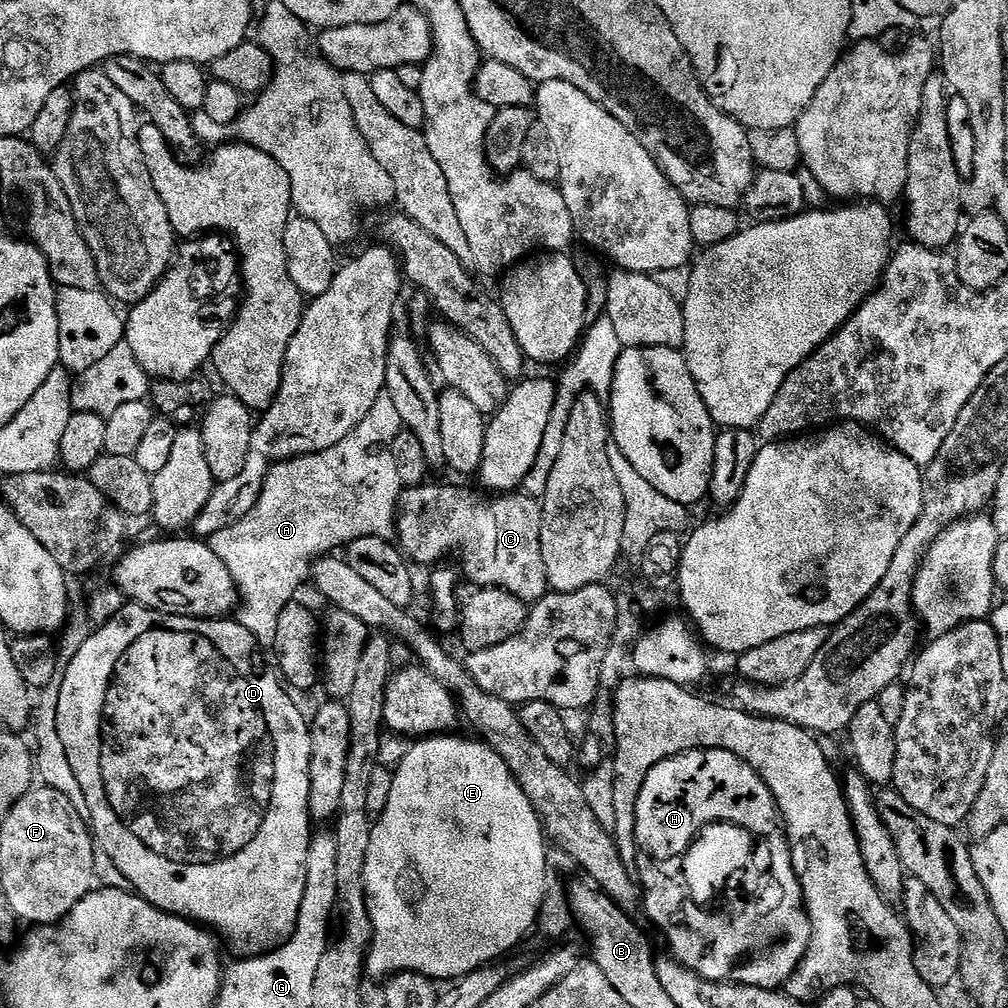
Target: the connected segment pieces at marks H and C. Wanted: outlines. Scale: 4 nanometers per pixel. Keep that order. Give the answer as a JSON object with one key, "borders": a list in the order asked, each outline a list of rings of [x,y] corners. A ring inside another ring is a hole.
{"borders":[[[[702,748],[694,752],[683,752],[680,756],[671,756],[669,760],[658,762],[646,774],[646,782],[642,782],[642,790],[636,803],[636,843],[641,849],[649,852],[649,857],[677,856],[683,857],[693,840],[708,824],[736,824],[753,826],[752,824],[768,824],[777,819],[778,809],[772,791],[764,784],[745,760],[738,759],[721,748]],[[712,792],[724,792],[720,800]]],[[[432,483],[405,487],[398,505],[398,544],[413,561],[435,565],[440,562],[435,560],[451,552],[464,552],[464,572],[472,586],[504,588],[525,602],[548,595],[540,533],[544,510],[537,497],[520,490],[488,495],[472,488]]]]}

